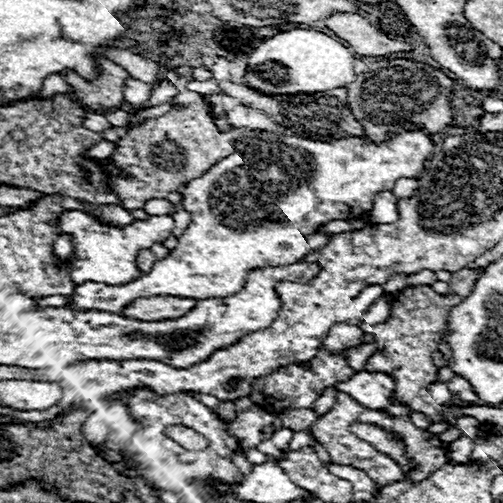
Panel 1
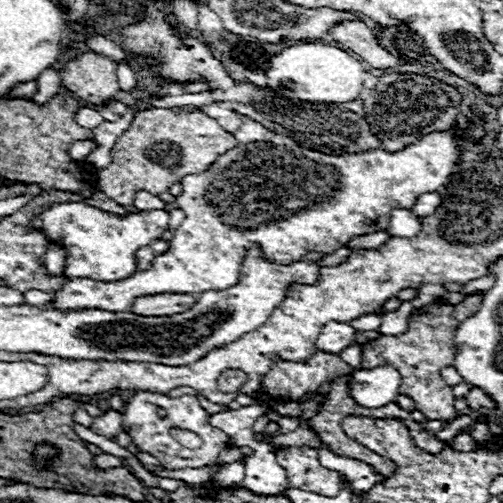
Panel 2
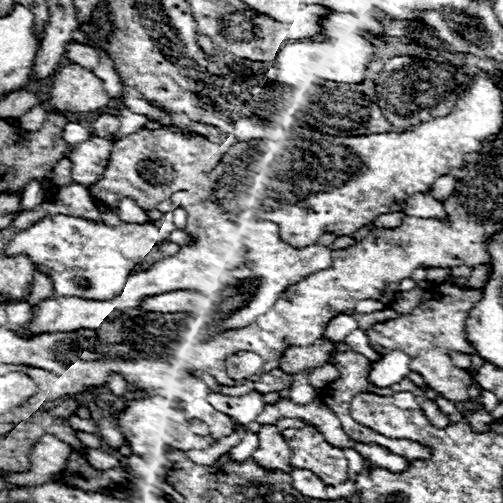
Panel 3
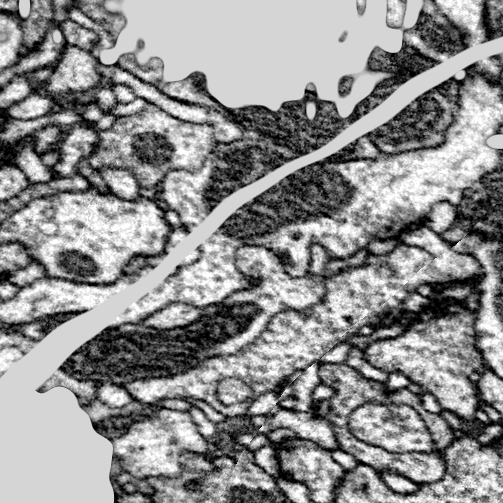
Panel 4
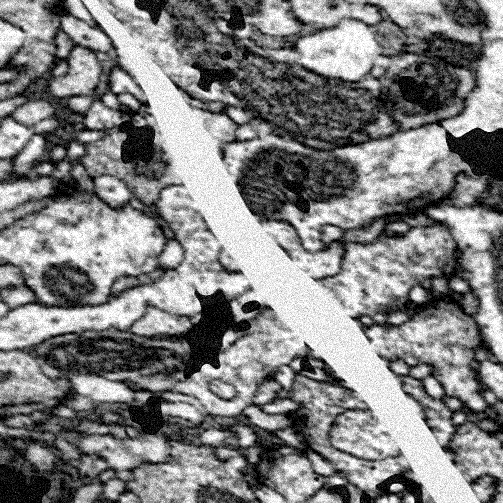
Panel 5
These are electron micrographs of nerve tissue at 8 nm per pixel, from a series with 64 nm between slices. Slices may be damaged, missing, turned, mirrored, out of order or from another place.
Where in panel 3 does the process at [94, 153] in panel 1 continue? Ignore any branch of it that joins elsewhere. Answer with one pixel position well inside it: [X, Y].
[62, 176]

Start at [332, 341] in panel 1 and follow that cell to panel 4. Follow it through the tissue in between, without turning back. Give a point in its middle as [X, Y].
[339, 355]

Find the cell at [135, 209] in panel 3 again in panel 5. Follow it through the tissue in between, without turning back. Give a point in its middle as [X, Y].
[112, 191]

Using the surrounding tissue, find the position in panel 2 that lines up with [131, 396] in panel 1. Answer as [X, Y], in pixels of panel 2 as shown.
[128, 392]

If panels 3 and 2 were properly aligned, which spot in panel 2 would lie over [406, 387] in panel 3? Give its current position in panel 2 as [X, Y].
[397, 404]

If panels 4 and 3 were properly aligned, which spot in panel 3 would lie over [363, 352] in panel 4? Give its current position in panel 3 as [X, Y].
[361, 334]

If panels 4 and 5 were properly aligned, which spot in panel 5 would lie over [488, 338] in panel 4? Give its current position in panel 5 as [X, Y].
[487, 332]

